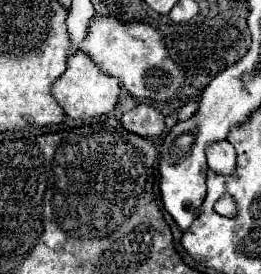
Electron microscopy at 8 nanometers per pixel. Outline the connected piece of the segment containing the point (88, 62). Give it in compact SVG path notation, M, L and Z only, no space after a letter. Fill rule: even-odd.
M74 53L68 59L68 67L66 71L52 83L52 95L56 97L56 101L60 103L60 107L64 109L64 113L68 117L94 117L94 115L102 115L102 113L110 113L118 101L120 95L120 83L104 73L100 73L94 65L92 59L86 57L84 53Z

